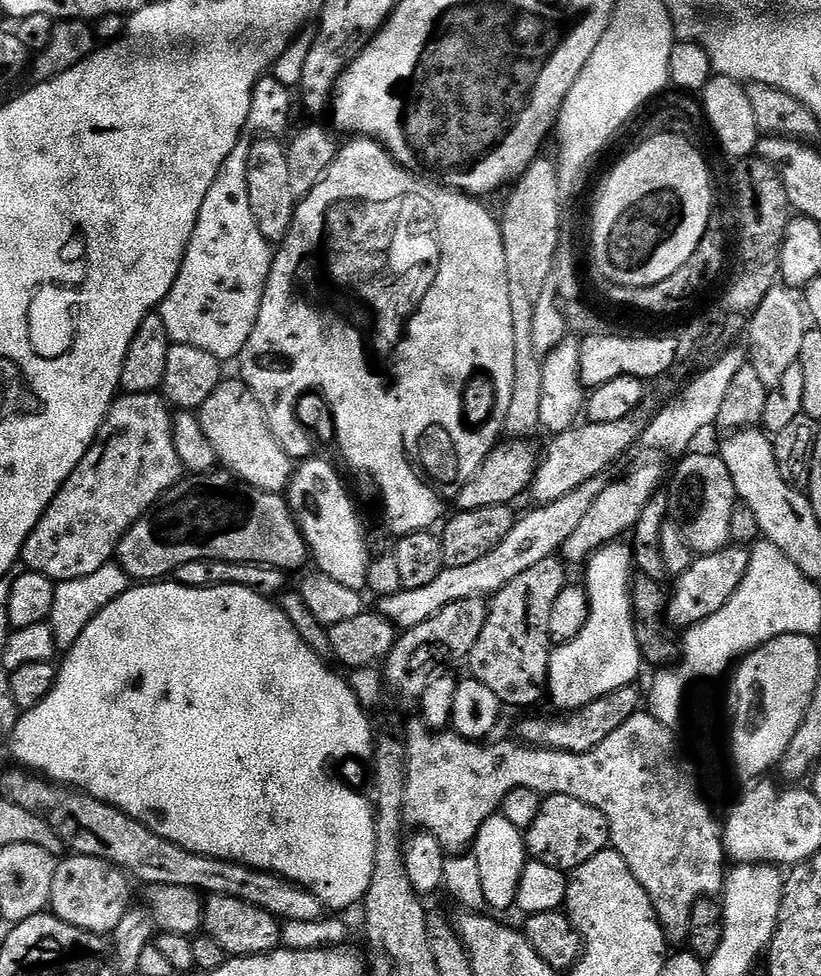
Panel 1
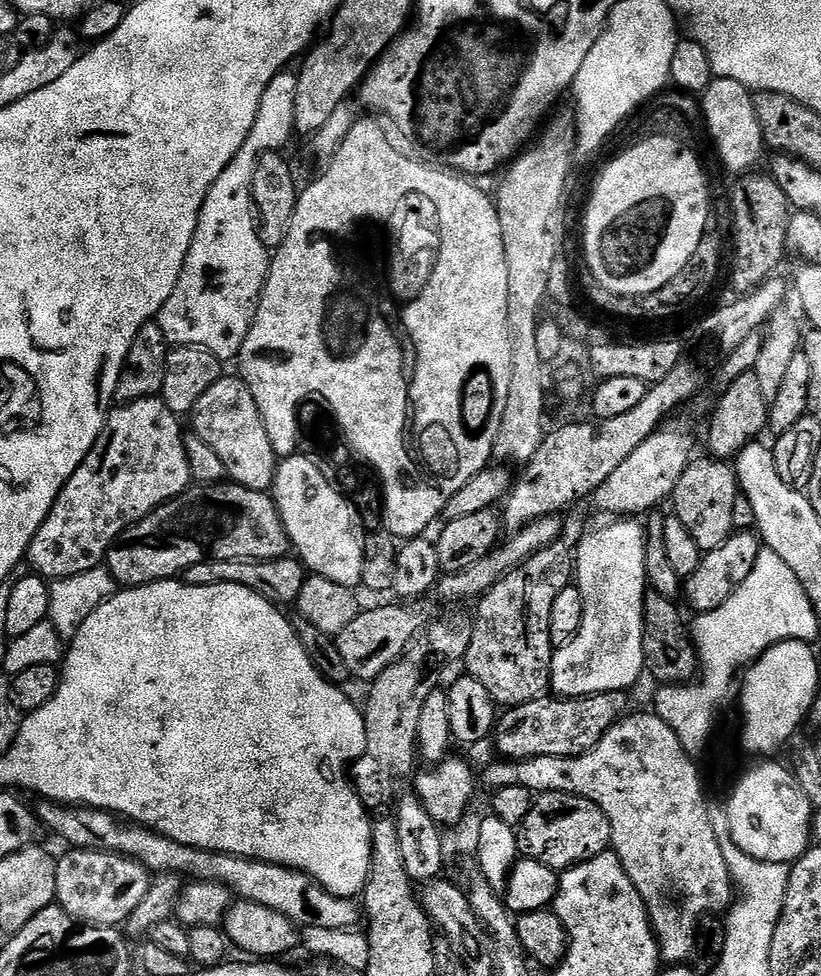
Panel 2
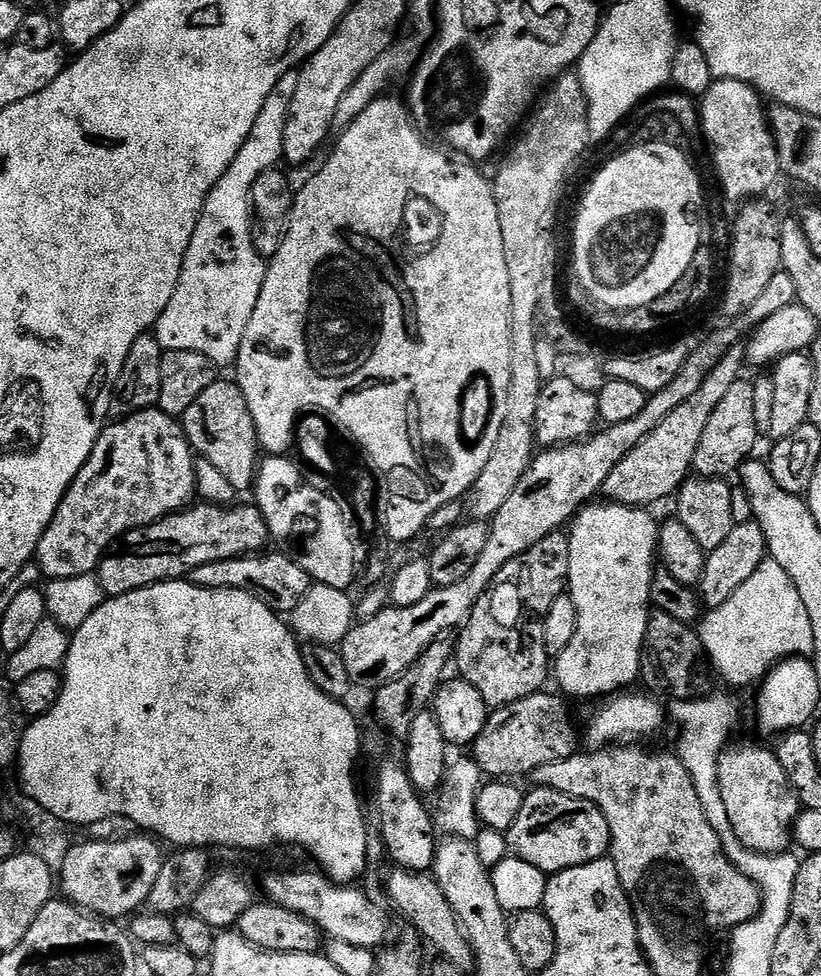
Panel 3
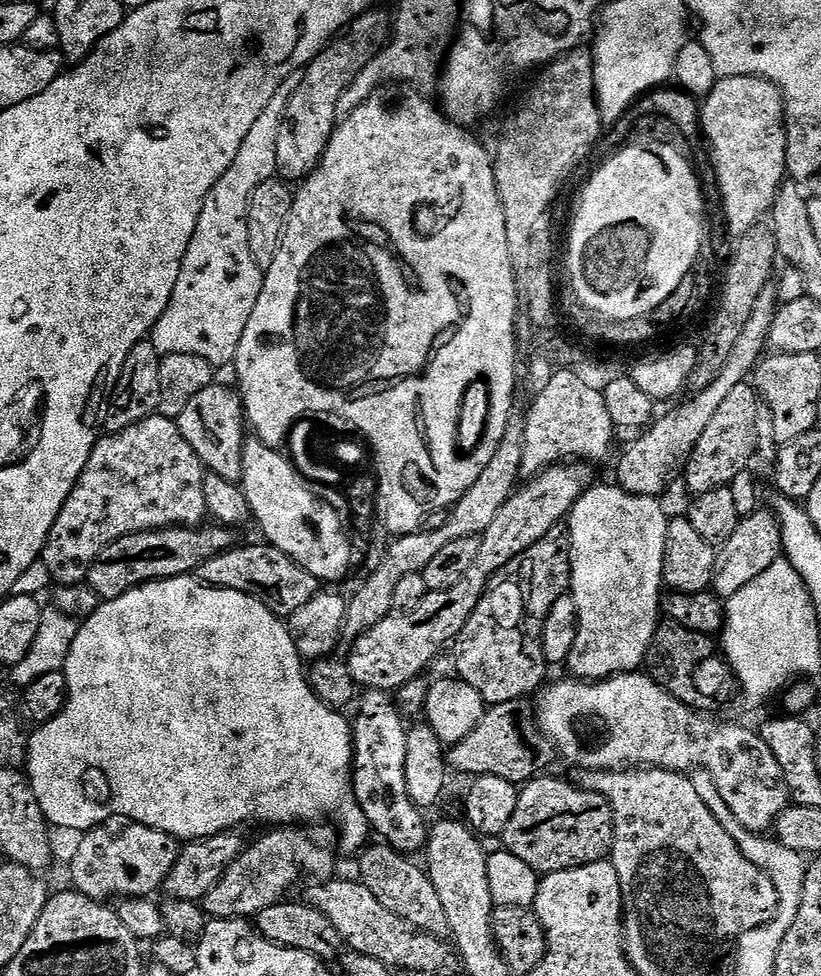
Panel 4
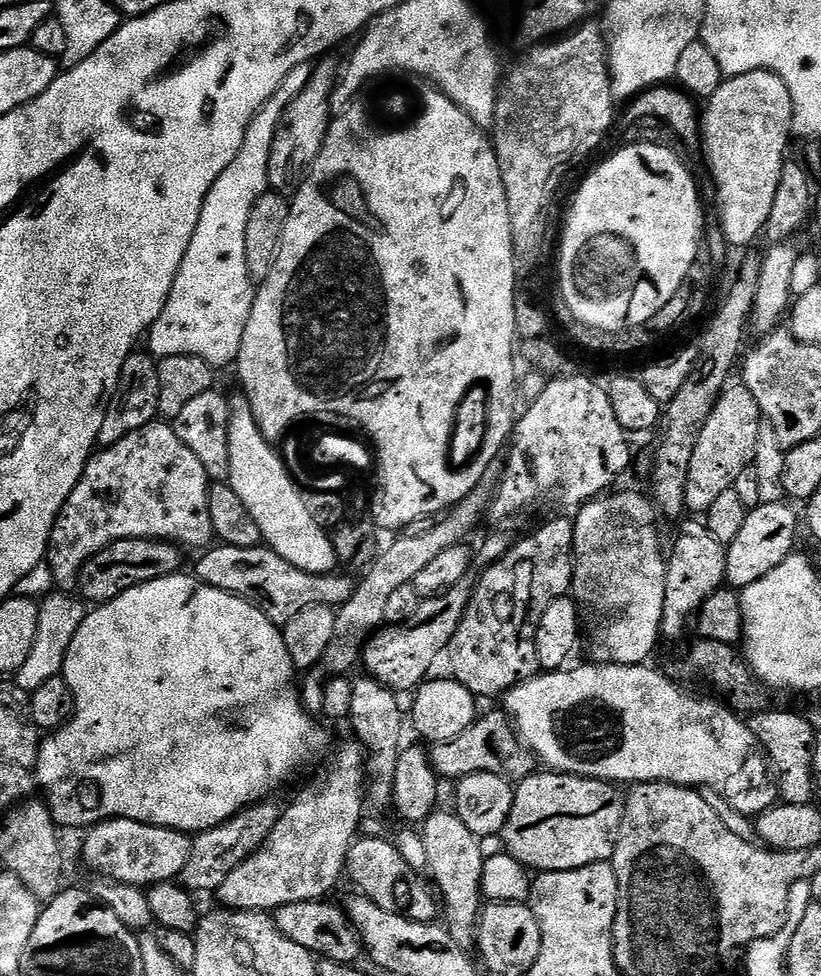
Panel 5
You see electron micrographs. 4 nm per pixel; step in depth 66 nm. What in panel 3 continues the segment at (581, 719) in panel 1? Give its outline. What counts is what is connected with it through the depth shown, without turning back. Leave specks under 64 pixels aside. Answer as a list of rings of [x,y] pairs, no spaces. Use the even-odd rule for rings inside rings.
[[[541,690],[518,702],[499,705],[489,715],[482,734],[478,734],[470,748],[485,777],[528,778],[534,770],[538,770],[538,766],[562,762],[562,758],[577,755],[582,740],[572,721],[572,712],[568,709],[569,701],[563,695],[557,695],[551,696],[548,690]]]

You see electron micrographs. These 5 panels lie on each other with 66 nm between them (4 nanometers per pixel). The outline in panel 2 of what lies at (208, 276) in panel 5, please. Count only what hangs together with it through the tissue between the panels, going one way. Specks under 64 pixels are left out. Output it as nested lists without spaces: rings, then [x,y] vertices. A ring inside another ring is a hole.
[[[292,70],[279,72],[266,86],[265,101],[271,102],[269,106],[261,107],[258,118],[254,122],[254,130],[250,130],[250,138],[242,142],[242,150],[218,174],[218,182],[210,186],[210,194],[206,194],[206,202],[198,218],[198,230],[194,234],[194,242],[188,251],[182,274],[178,278],[178,286],[174,286],[174,294],[166,298],[166,306],[162,306],[158,323],[162,334],[167,338],[169,345],[185,348],[205,348],[210,350],[222,362],[235,361],[239,357],[242,346],[246,342],[246,334],[250,334],[250,326],[256,317],[256,308],[260,304],[260,295],[268,281],[268,266],[270,263],[269,249],[265,248],[260,240],[258,217],[252,207],[252,183],[254,170],[258,166],[260,157],[265,152],[280,152],[288,144],[288,139],[296,132],[294,122],[294,106],[298,86],[296,85],[297,73]]]

